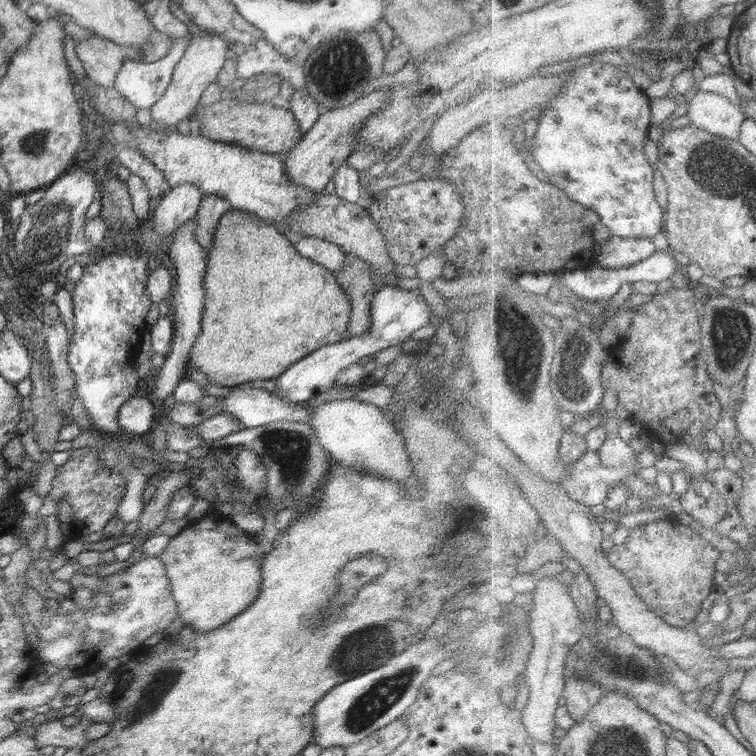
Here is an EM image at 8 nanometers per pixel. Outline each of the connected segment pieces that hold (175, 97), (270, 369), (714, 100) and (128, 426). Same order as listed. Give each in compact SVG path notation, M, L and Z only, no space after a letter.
M202 31L192 36L186 53L176 64L171 84L166 93L151 108L153 126L174 130L182 120L188 118L200 103L205 89L216 80L232 46L218 34Z
M230 210L214 231L214 246L207 253L204 271L204 310L200 333L190 351L190 364L218 386L235 387L252 380L278 378L292 363L326 344L350 338L351 300L334 274L301 255L274 224L250 213Z
M699 89L693 95L688 113L695 126L736 141L740 141L749 118L743 105L735 104L722 94Z
M130 397L118 409L118 426L126 433L143 435L152 426L153 408L150 397Z

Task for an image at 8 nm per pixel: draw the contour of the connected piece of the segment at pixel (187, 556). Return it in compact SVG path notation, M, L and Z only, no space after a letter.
M204 516L200 522L185 526L182 532L171 538L168 547L158 558L164 563L166 575L170 578L171 596L178 606L179 614L168 629L144 640L144 645L140 644L136 653L171 636L177 637L184 626L190 626L198 633L219 628L240 615L256 600L262 578L260 560L264 554L253 538L248 536L252 535L242 532L239 526L226 519L220 521Z

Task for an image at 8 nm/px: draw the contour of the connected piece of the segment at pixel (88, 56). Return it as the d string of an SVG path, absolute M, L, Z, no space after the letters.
M96 36L88 37L75 48L88 79L103 88L114 88L116 73L126 58L123 48L111 40Z

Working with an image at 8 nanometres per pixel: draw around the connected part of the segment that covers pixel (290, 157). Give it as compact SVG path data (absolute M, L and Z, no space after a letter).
M378 90L372 95L358 98L349 106L335 109L327 109L322 112L316 125L306 132L300 143L289 153L282 154L284 170L288 178L300 186L306 186L307 190L318 194L325 192L325 186L332 180L332 176L345 162L349 154L354 150L355 134L359 133L359 127L370 116L375 116L387 102L389 91Z

